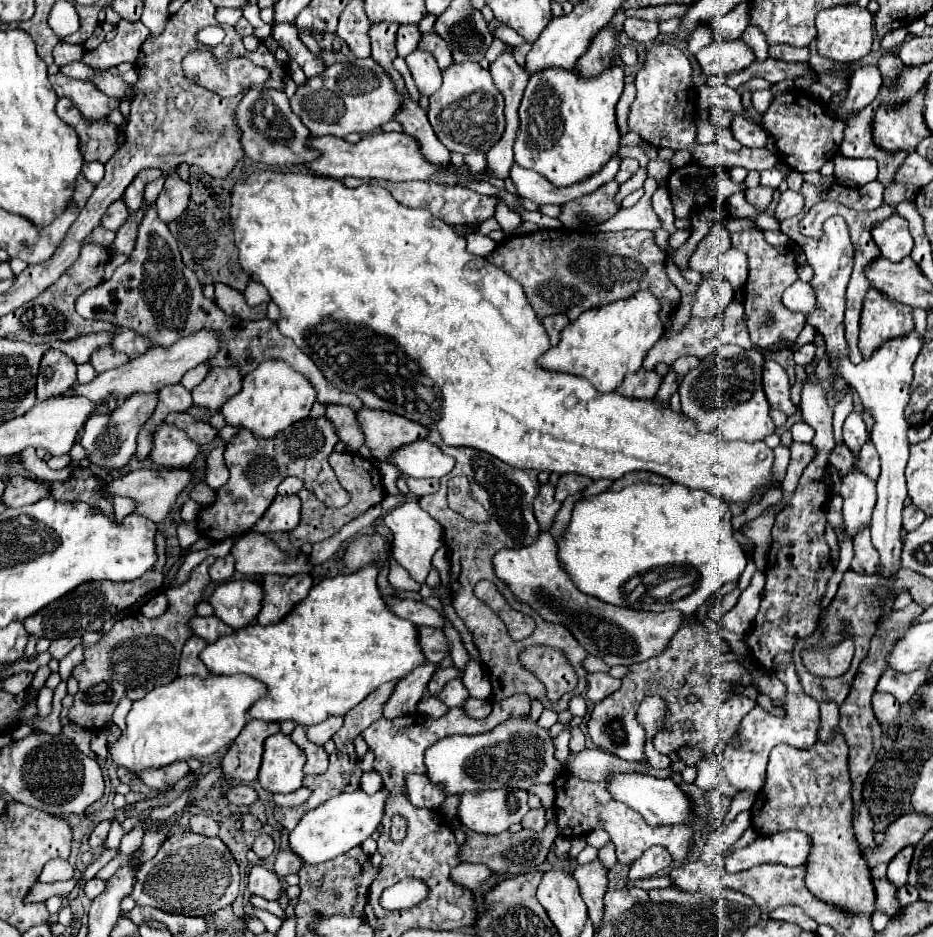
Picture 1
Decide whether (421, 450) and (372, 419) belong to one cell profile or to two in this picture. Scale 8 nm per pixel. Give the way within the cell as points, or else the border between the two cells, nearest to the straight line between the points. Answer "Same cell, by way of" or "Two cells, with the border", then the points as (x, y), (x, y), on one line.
Two cells, with the border (388, 461), (393, 450), (411, 442), (425, 439)

